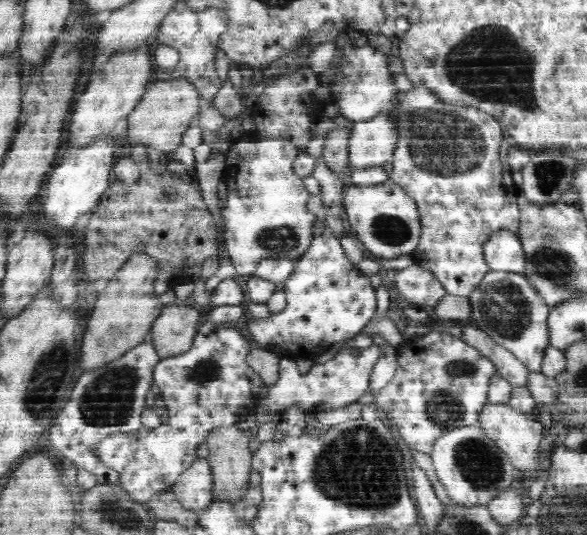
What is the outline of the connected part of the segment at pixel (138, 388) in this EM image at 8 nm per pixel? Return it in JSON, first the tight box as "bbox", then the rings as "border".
{"bbox":[50,333,161,484],"border":[[[150,333],[146,340],[122,354],[118,360],[102,364],[93,371],[82,372],[71,389],[69,399],[50,426],[50,446],[54,448],[54,453],[95,474],[98,483],[116,484],[120,473],[100,463],[94,451],[97,442],[114,433],[131,433],[143,427],[140,417],[147,406],[146,394],[154,382],[156,365],[161,361],[149,337]]]}

